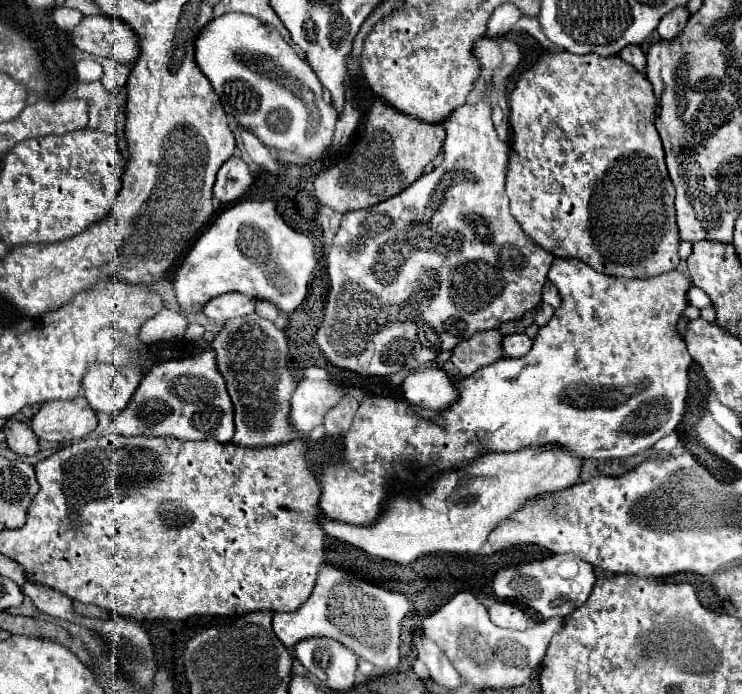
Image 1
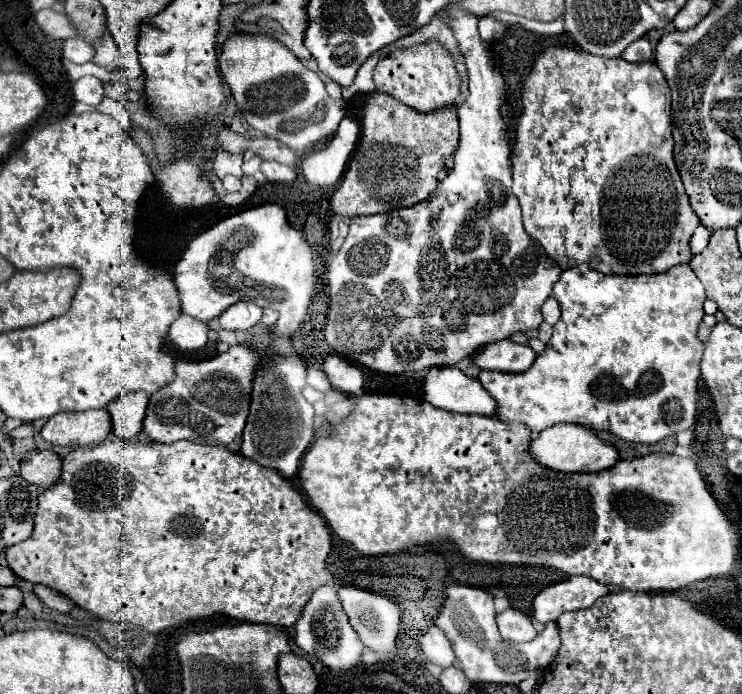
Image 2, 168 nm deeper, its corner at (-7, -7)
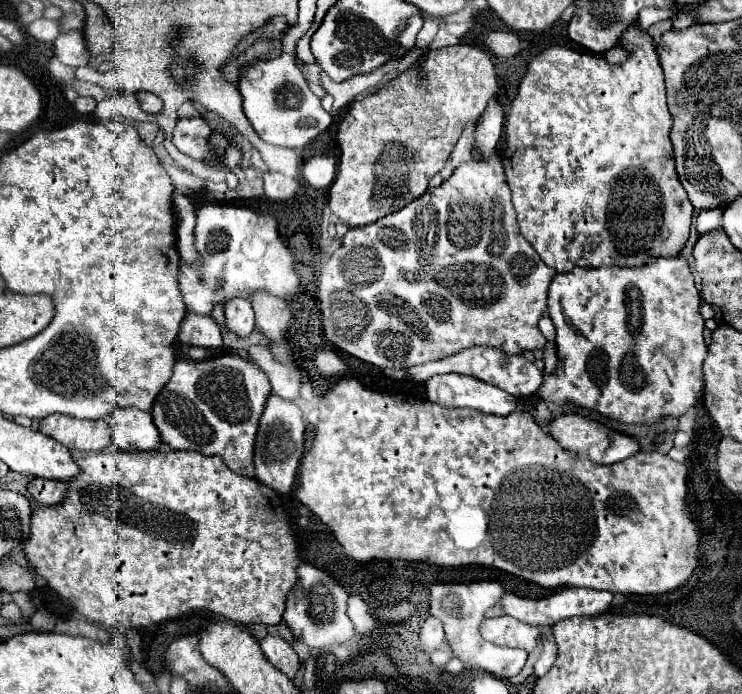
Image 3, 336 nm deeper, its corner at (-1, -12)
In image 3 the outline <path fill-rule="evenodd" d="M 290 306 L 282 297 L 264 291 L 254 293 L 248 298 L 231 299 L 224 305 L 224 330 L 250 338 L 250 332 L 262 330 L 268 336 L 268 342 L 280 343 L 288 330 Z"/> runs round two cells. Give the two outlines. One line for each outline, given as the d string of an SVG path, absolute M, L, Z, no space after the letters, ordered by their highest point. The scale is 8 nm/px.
M264 291L254 293L250 299L255 312L255 329L262 330L268 336L268 342L280 343L288 330L290 306L282 297Z
M248 298L231 299L224 305L225 327L224 330L240 336L250 338L250 332L256 332L255 312Z

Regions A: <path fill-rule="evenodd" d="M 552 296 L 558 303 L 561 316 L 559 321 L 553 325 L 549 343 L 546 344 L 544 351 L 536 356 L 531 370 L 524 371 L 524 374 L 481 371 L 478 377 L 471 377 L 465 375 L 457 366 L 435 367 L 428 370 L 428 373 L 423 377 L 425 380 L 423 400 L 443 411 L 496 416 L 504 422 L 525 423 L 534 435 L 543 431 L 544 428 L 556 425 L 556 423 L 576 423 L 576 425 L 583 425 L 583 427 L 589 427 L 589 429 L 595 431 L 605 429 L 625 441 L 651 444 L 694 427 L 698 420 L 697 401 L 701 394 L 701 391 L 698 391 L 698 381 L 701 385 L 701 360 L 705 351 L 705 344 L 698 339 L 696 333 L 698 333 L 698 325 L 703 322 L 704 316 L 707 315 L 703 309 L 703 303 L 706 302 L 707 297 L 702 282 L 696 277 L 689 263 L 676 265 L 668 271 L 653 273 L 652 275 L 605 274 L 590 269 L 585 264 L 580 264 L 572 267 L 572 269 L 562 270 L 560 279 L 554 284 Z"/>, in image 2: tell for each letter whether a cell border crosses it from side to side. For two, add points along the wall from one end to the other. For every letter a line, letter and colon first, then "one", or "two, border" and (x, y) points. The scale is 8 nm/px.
A: two, border (478, 377), (479, 382), (498, 404), (494, 411), (495, 415)

